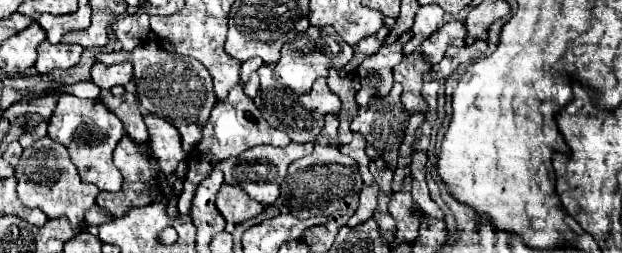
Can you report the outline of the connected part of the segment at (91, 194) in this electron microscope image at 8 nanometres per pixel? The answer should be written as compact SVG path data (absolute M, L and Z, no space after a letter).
M42 138L34 146L26 148L20 164L16 166L18 178L18 200L28 208L40 208L48 218L68 218L72 226L84 224L84 212L92 204L96 204L98 188L90 184L82 184L76 166L70 162L68 150L54 142L52 138Z

